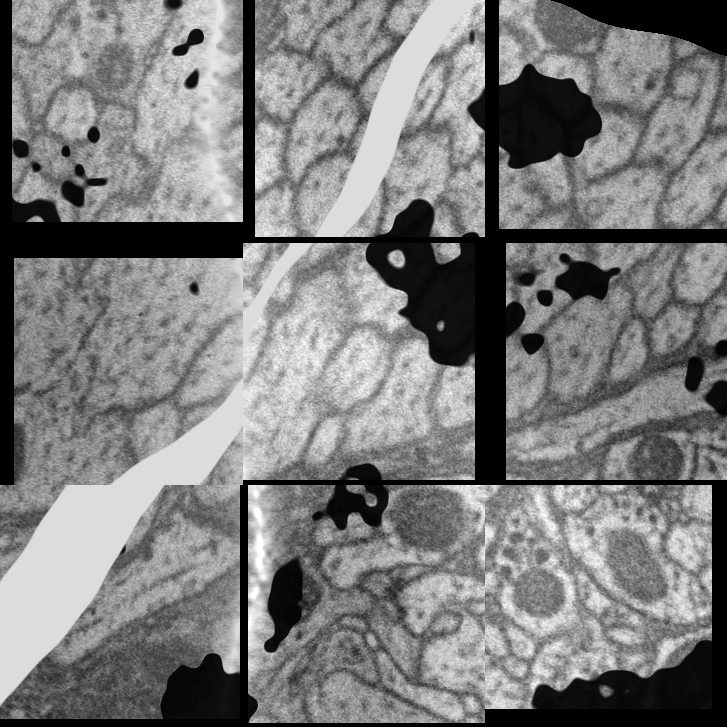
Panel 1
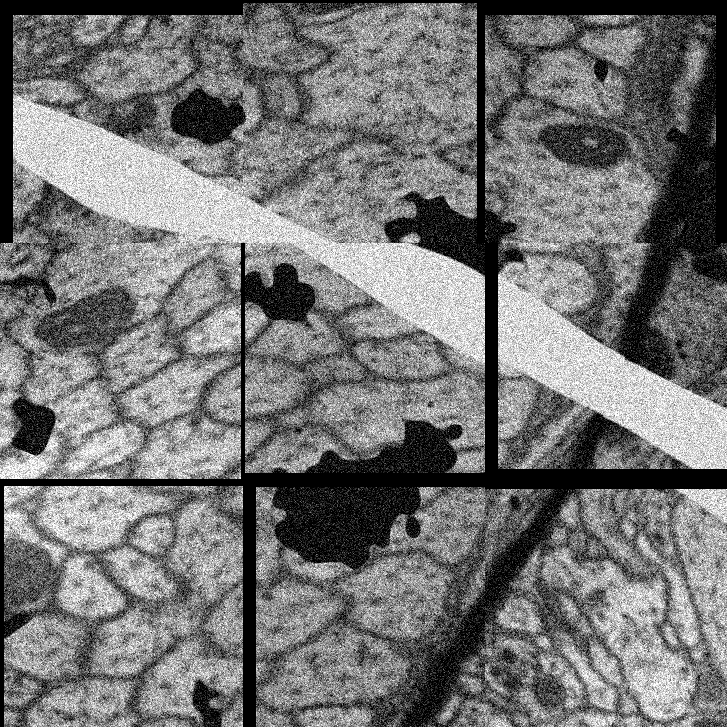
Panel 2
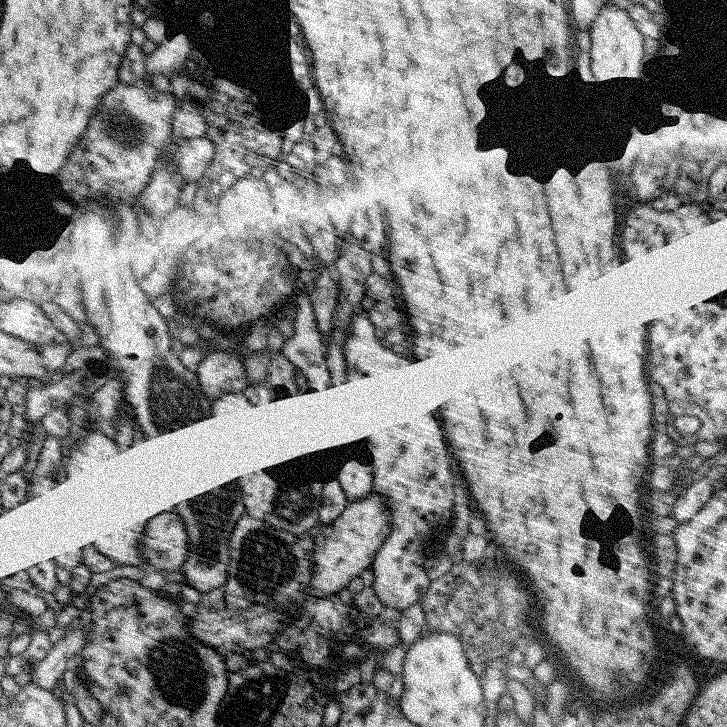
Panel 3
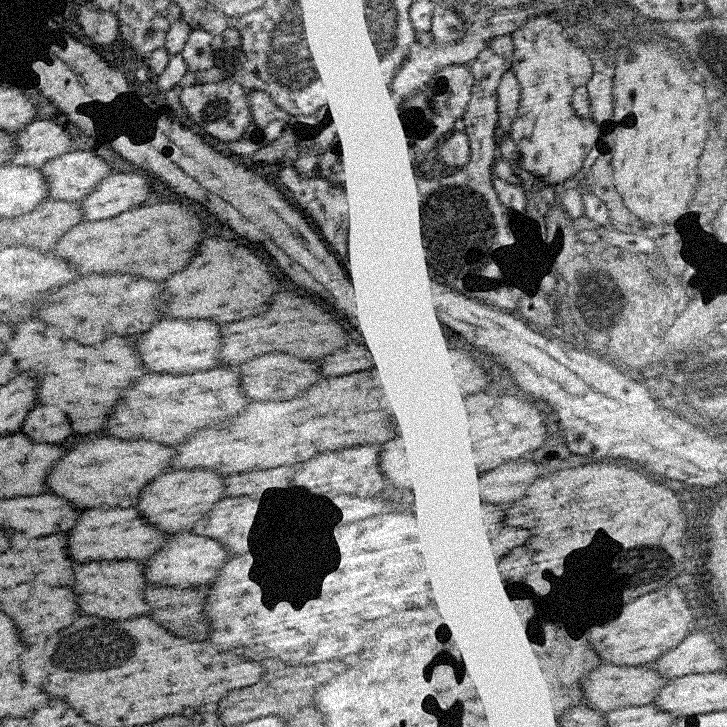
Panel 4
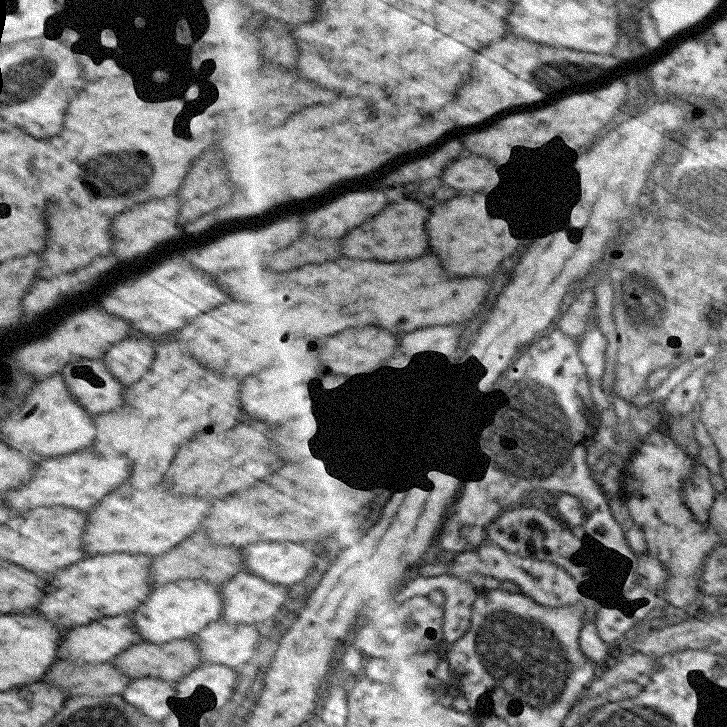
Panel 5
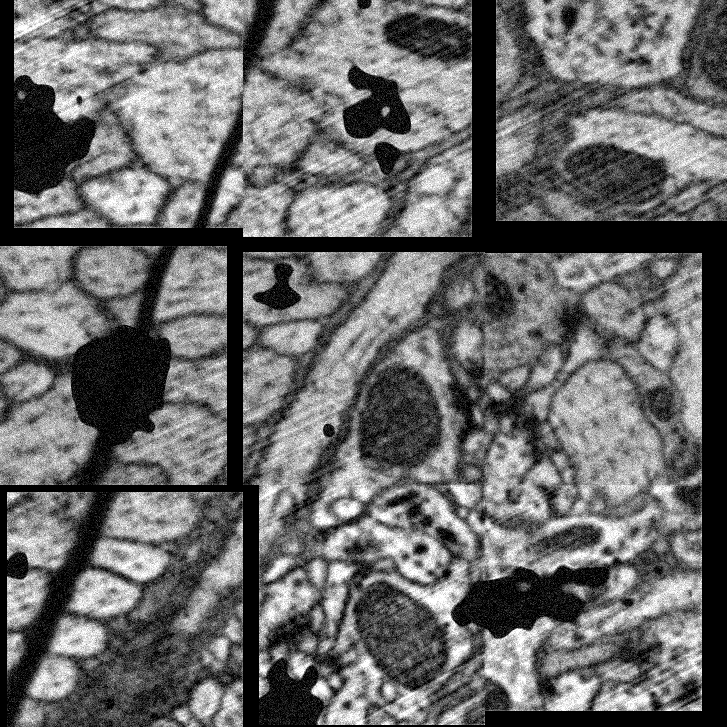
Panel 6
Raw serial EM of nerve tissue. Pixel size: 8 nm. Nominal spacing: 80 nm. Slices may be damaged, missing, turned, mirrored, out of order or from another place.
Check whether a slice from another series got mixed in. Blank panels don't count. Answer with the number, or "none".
3

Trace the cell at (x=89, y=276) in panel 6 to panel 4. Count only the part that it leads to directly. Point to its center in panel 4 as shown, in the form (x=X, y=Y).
(x=175, y=500)

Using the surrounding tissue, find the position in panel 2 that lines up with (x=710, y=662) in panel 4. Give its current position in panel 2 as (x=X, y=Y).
(x=611, y=32)

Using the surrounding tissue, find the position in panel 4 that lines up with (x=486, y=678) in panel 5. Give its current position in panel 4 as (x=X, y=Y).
(x=261, y=40)

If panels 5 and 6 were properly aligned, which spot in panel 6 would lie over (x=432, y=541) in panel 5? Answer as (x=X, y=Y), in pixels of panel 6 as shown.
(x=314, y=516)

